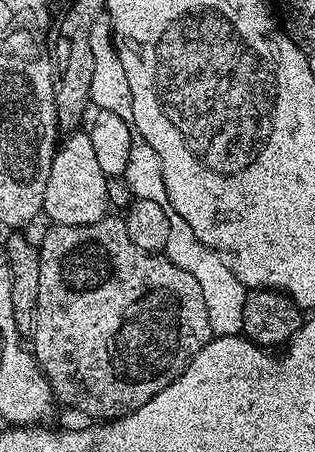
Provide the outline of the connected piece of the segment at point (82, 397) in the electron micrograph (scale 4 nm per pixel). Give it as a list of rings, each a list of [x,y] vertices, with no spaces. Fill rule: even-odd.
[[[107,215],[96,223],[87,225],[55,225],[40,240],[38,258],[40,259],[40,295],[36,295],[36,311],[34,312],[34,331],[32,334],[32,352],[42,368],[50,384],[50,392],[59,402],[63,401],[70,409],[83,413],[86,419],[117,419],[127,417],[132,411],[144,407],[148,399],[152,399],[164,387],[168,387],[188,367],[188,363],[201,349],[212,340],[208,323],[208,307],[204,307],[204,291],[200,291],[200,283],[188,275],[176,263],[172,263],[158,253],[145,253],[132,239],[128,239],[128,227],[121,216]]]

